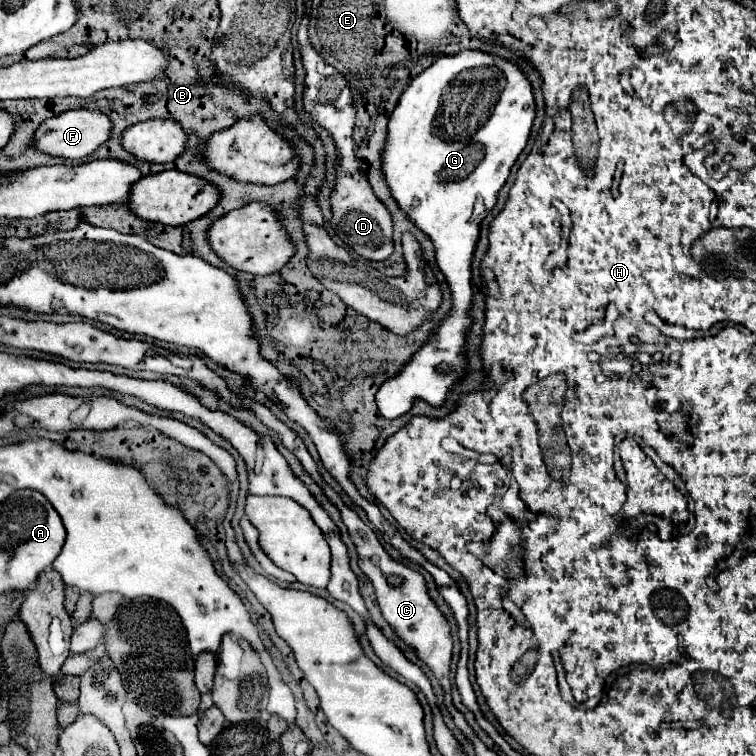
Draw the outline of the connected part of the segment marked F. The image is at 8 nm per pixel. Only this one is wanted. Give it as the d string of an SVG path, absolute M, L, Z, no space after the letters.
M68 110L60 116L54 116L46 122L40 124L36 130L36 148L50 154L50 156L60 156L60 158L70 158L70 160L80 160L88 154L92 154L102 142L106 142L112 134L112 120L98 110Z

